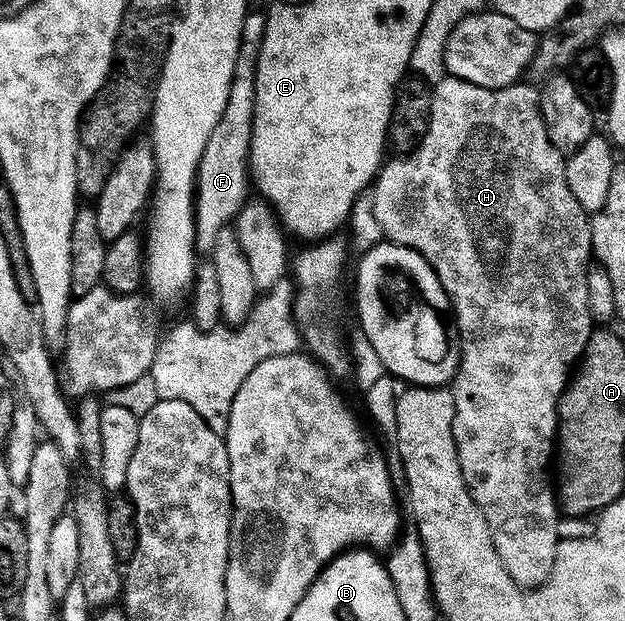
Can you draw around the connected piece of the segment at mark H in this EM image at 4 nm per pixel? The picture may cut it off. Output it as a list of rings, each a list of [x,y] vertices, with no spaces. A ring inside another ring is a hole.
[[[444,77],[434,84],[431,96],[431,120],[425,137],[414,151],[402,157],[391,157],[379,168],[373,184],[373,203],[377,221],[384,236],[390,242],[412,247],[428,265],[435,270],[445,293],[451,302],[455,329],[459,332],[459,367],[455,370],[453,390],[455,393],[455,416],[453,417],[453,441],[465,477],[477,506],[480,507],[493,537],[494,548],[510,579],[521,587],[534,589],[544,583],[553,569],[558,543],[557,525],[561,518],[554,488],[547,484],[547,467],[553,457],[552,447],[557,439],[557,412],[563,388],[569,382],[573,368],[578,364],[587,342],[591,340],[593,320],[589,313],[589,289],[587,268],[592,266],[591,220],[588,212],[577,205],[577,197],[569,193],[565,181],[564,152],[558,151],[547,132],[543,111],[539,108],[540,92],[530,87],[527,81],[511,84],[501,89],[485,89],[464,79]]]

